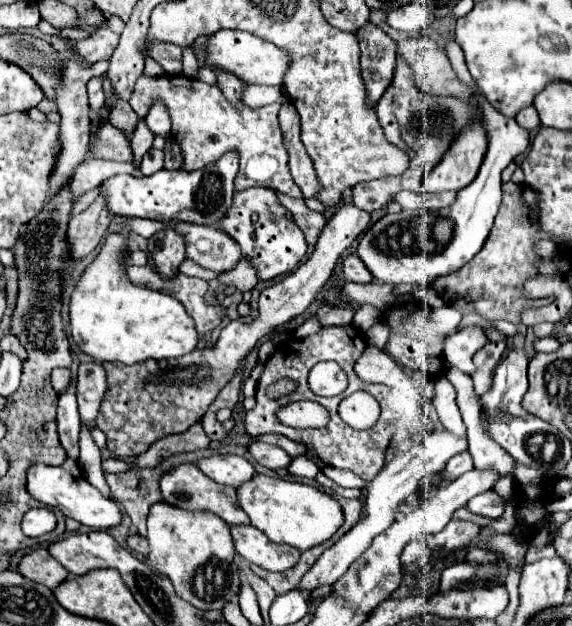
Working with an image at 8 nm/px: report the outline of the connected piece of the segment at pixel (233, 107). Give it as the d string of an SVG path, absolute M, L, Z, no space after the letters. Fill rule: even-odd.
M215 72L219 86L209 86L199 80L191 80L187 76L145 76L135 84L135 92L129 100L131 108L137 116L145 118L151 104L161 100L173 120L171 134L183 150L183 168L197 170L213 160L219 160L225 152L239 152L241 154L241 176L235 178L235 190L245 190L253 186L265 186L279 190L285 196L301 198L301 190L291 178L289 172L289 156L283 146L283 136L277 120L279 104L271 104L265 108L249 110L239 100L243 82L227 72Z

